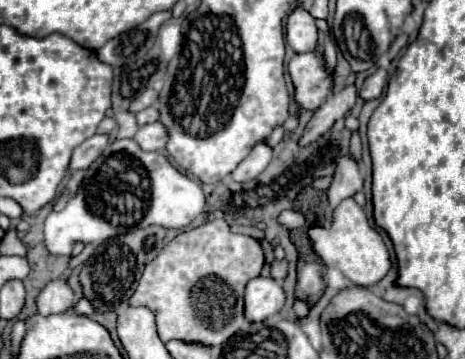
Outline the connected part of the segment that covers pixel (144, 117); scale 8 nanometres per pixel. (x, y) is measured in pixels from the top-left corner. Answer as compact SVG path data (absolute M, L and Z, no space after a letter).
M150 106L150 108L146 108L146 110L142 110L142 112L136 114L136 122L138 122L138 126L144 126L144 124L150 124L150 122L156 122L158 118L160 118L160 114L158 114L158 110L156 110L154 106Z

